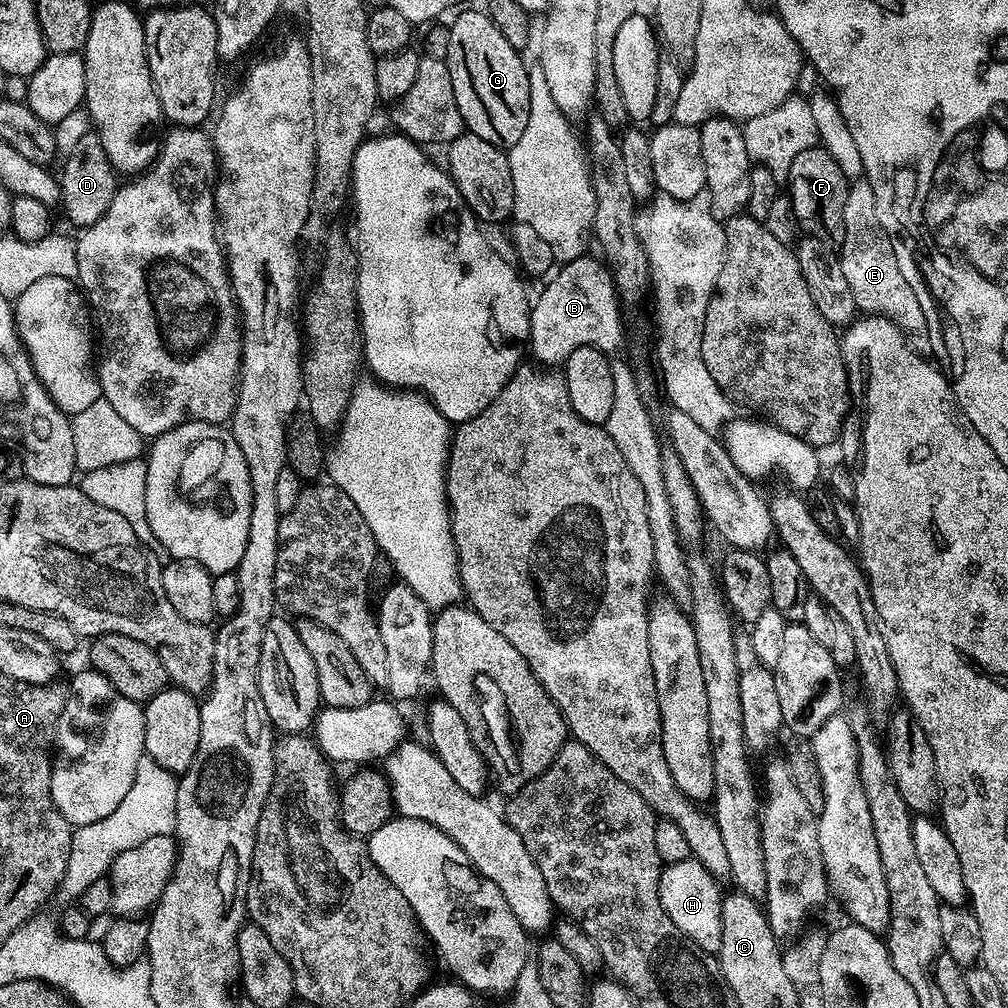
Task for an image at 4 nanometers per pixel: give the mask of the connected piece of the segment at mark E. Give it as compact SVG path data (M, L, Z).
M867 178L853 179L848 185L840 242L838 255L842 274L846 274L846 283L850 285L850 294L854 294L857 309L864 314L885 316L887 320L893 320L921 356L931 357L932 343L926 314L922 314L918 294L910 290L910 282L906 282L906 278L902 278L902 270L898 270L894 246L882 230L882 222L878 218L878 202L874 202L874 186L870 186Z

